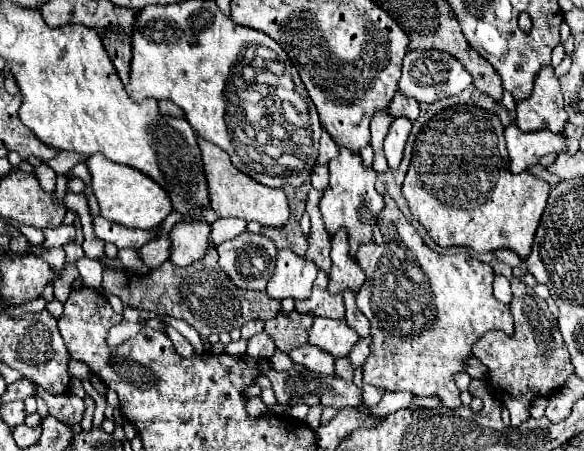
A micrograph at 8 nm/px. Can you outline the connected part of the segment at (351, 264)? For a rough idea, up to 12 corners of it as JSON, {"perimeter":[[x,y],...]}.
{"perimeter":[[345,229],[331,235],[329,291],[359,291],[365,273]]}

